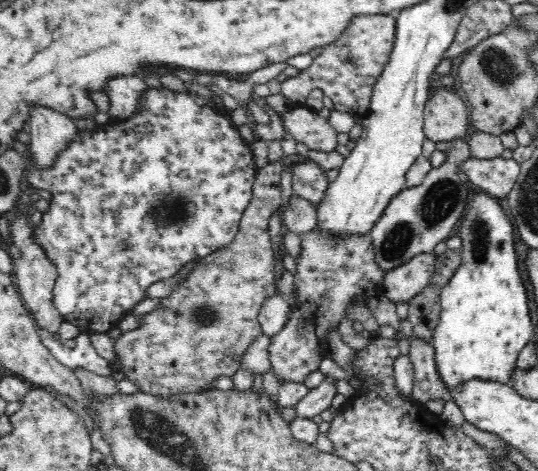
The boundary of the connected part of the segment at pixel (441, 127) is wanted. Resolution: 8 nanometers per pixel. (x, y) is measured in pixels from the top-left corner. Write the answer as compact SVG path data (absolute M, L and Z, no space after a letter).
M454 87L446 89L433 88L433 93L429 97L428 103L425 107L425 114L423 119L423 131L425 138L432 140L432 142L450 142L456 138L466 138L468 128L468 105L459 96Z

